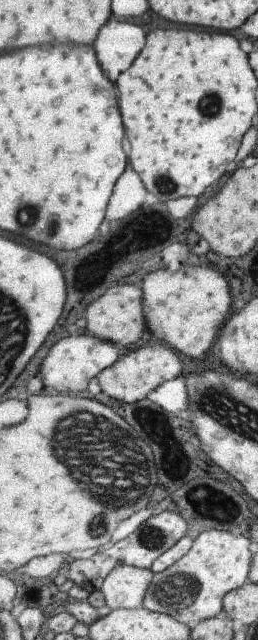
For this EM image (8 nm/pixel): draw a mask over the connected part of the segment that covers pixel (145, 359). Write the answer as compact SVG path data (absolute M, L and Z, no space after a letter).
M158 343L128 350L114 366L99 374L98 381L104 394L120 402L140 402L165 382L187 373L182 366L180 353L166 344Z

